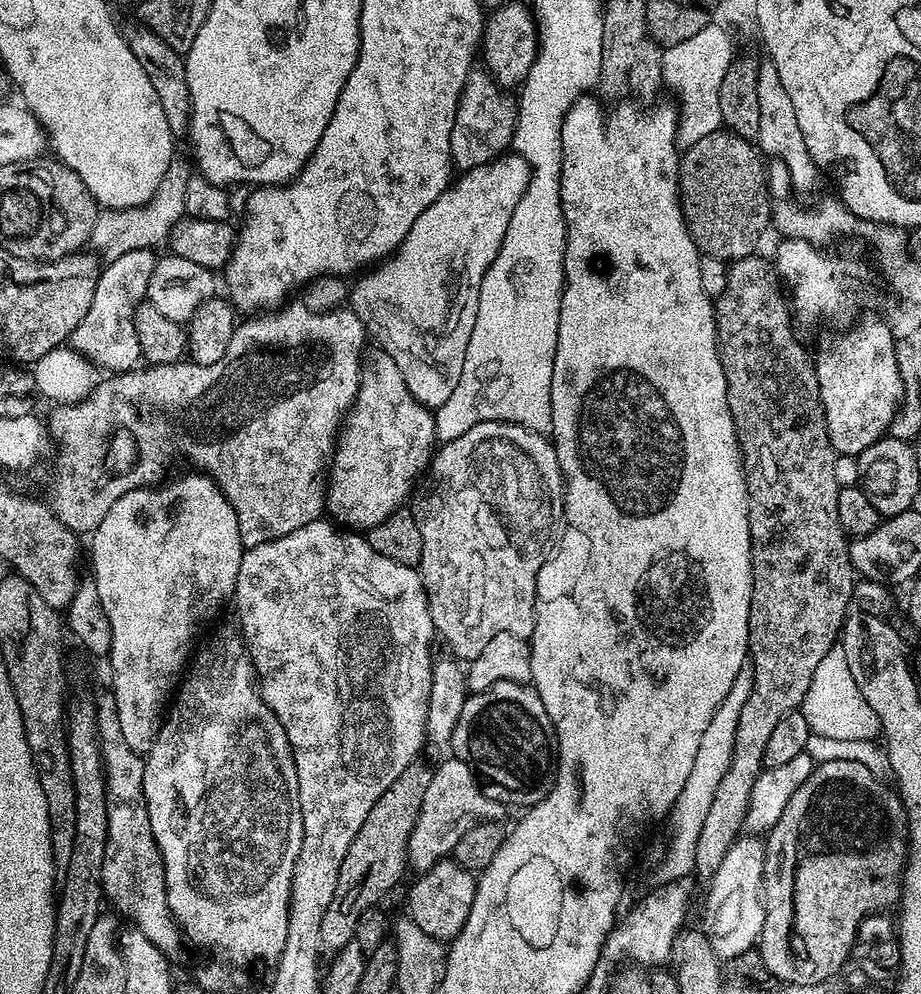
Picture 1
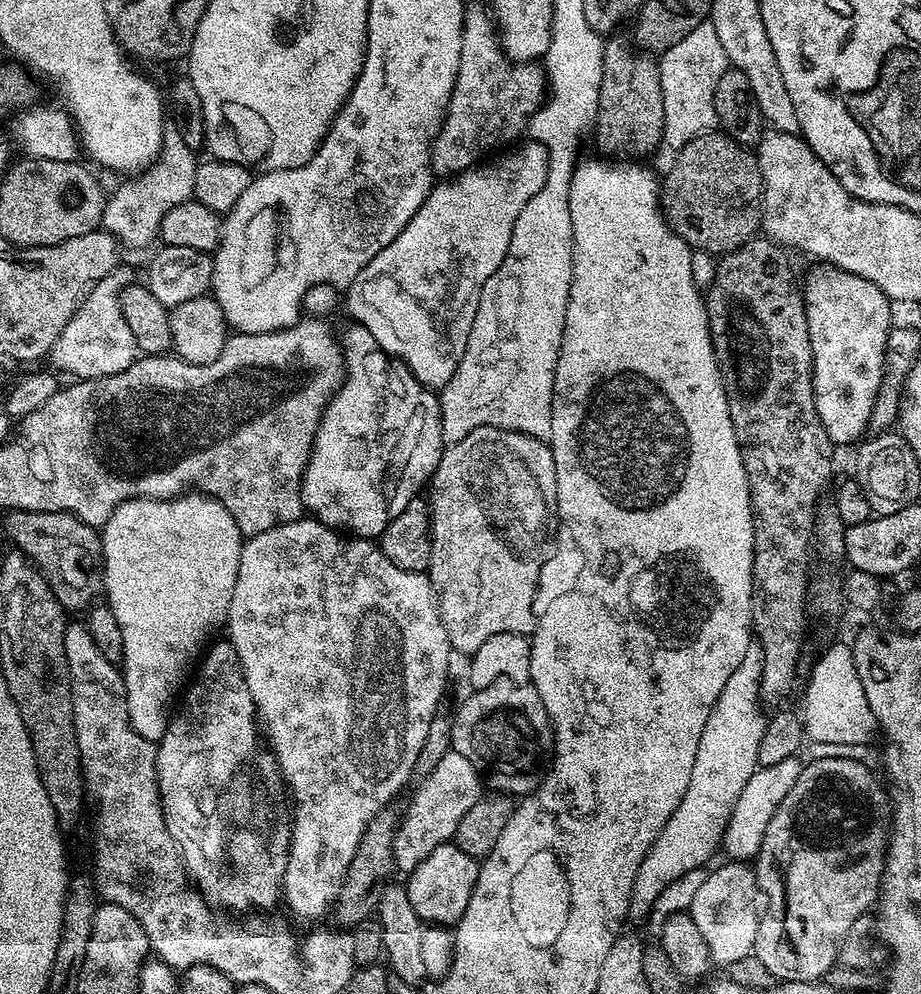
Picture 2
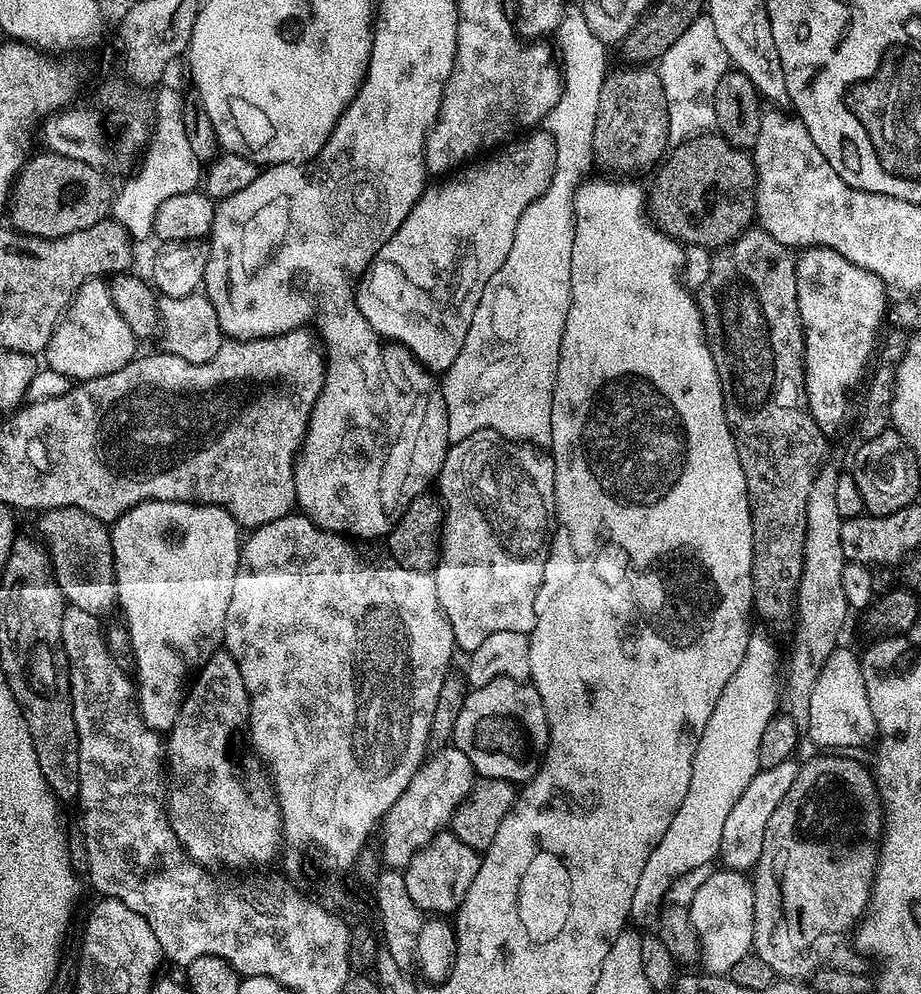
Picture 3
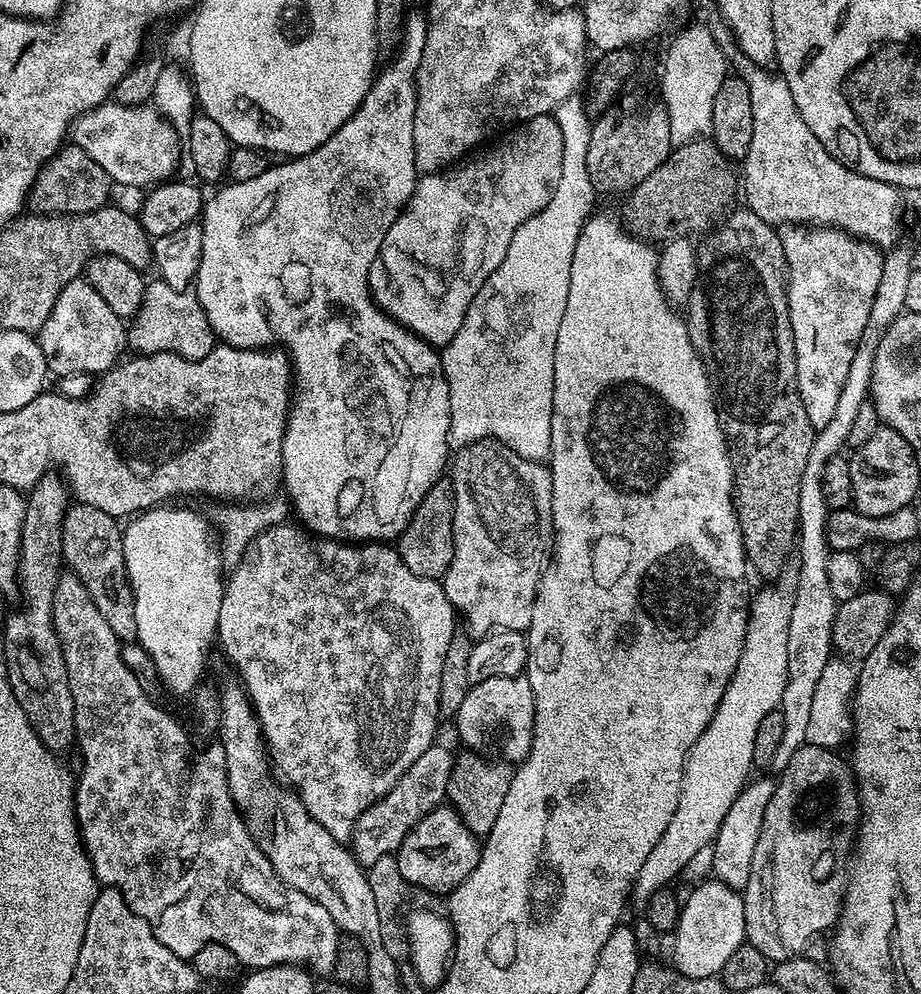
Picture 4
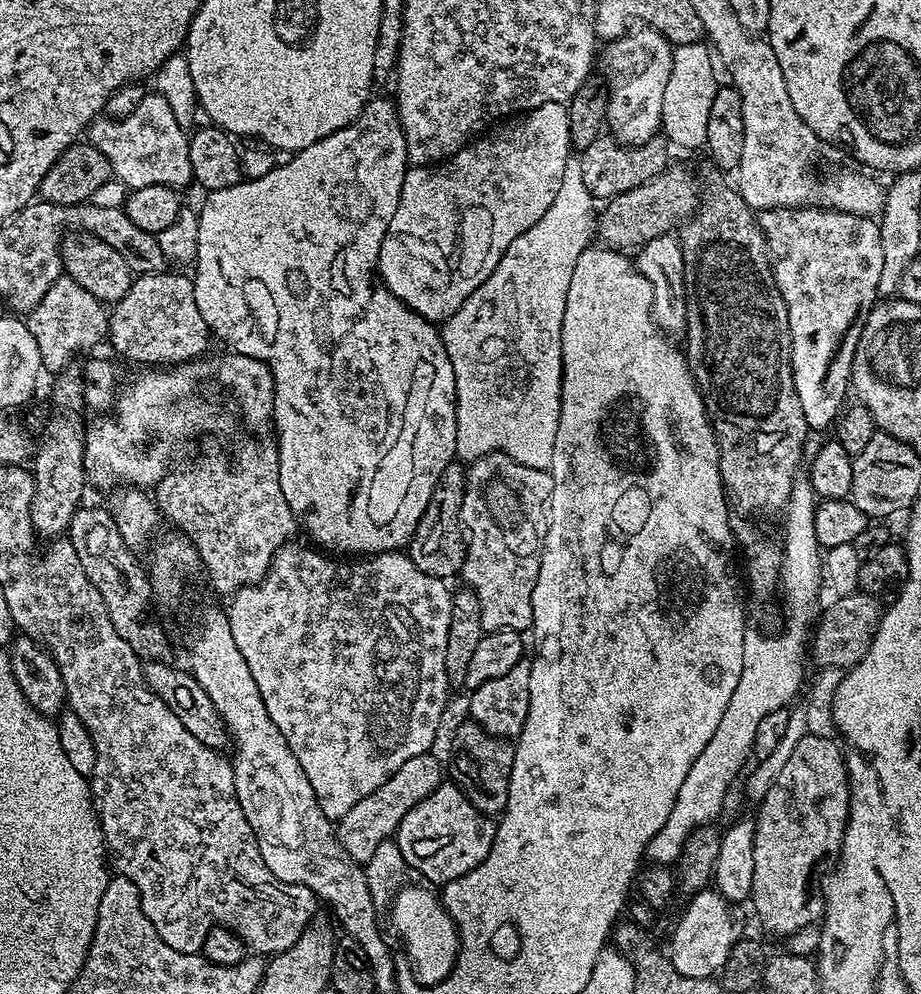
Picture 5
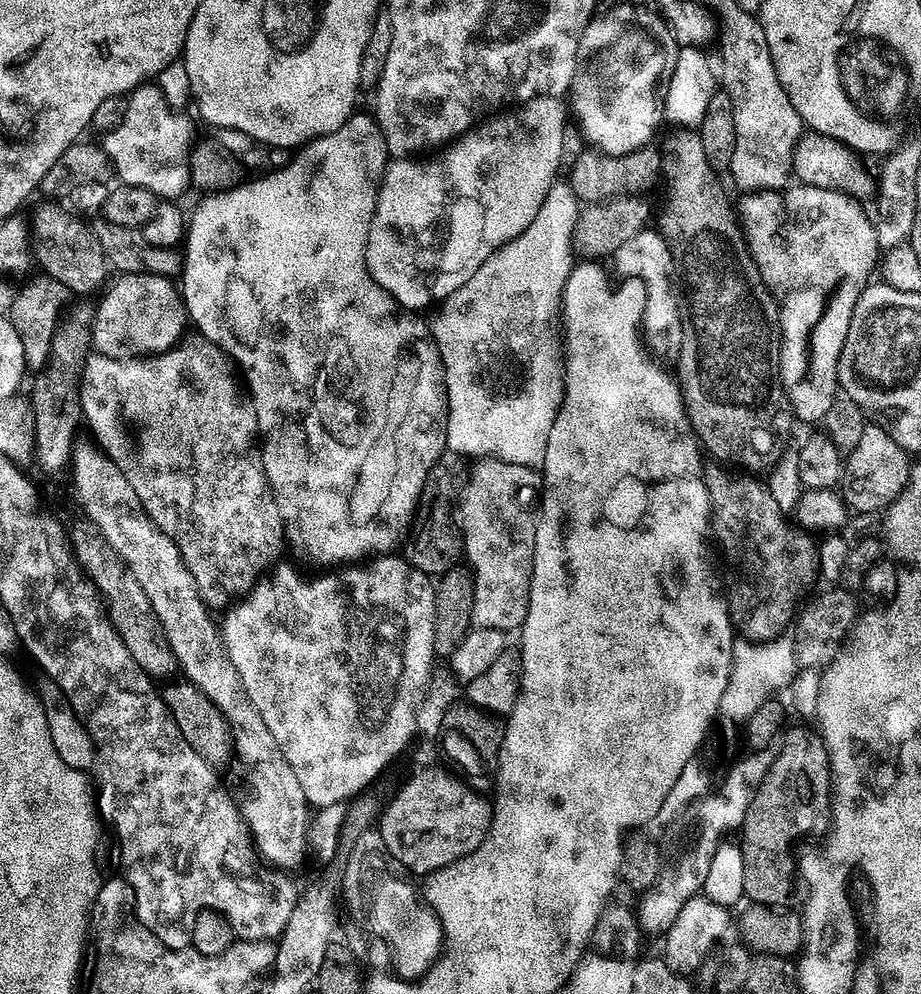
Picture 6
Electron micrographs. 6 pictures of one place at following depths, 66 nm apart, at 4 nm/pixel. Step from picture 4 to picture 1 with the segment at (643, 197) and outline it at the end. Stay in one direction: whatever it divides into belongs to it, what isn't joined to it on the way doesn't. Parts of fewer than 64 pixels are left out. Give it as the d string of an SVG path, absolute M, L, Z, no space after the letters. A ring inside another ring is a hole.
M727 130L707 134L706 138L683 149L680 157L680 209L690 238L694 238L701 254L731 262L753 255L759 249L756 247L759 246L764 231L770 228L774 207L773 197L768 190L769 173L764 172L763 162L765 163L753 141Z

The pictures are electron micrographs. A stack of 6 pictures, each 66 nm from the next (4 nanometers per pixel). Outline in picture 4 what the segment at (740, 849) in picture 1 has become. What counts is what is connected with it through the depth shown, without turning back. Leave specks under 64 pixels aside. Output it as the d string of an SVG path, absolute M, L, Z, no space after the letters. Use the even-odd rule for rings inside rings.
M709 878L693 887L688 900L683 901L680 921L676 926L672 956L676 971L690 978L713 978L723 973L726 962L745 943L746 914L744 897L735 888Z

